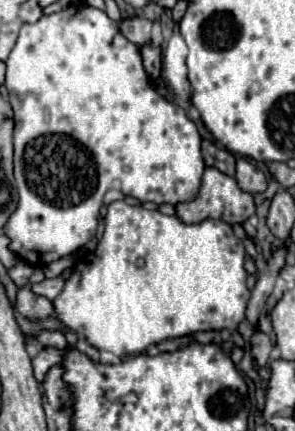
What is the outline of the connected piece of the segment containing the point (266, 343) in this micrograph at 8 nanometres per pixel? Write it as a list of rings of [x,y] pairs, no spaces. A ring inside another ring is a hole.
[[[255,332],[255,334],[253,334],[253,338],[249,340],[251,356],[253,356],[253,360],[257,362],[257,366],[259,366],[259,368],[265,368],[265,366],[269,364],[271,348],[273,348],[273,344],[271,344],[269,336],[267,336],[267,334],[263,334],[263,332]]]

